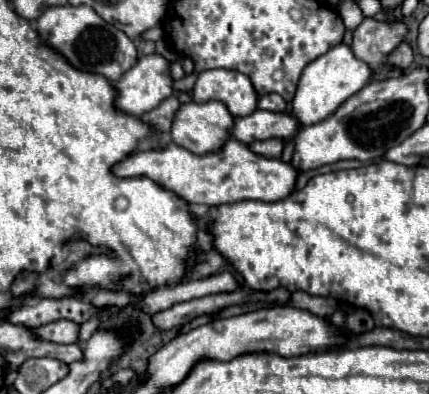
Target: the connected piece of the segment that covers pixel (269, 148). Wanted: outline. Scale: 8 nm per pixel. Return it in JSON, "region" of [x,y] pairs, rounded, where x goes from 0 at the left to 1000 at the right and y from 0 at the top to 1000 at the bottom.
{"region":[[[634,350],[634,355],[611,355],[611,360],[597,355],[597,360],[583,365],[583,381],[587,381],[592,391],[620,396],[620,401],[653,401],[657,376],[662,376],[662,360],[657,360],[657,355],[643,355],[643,350]]]}

